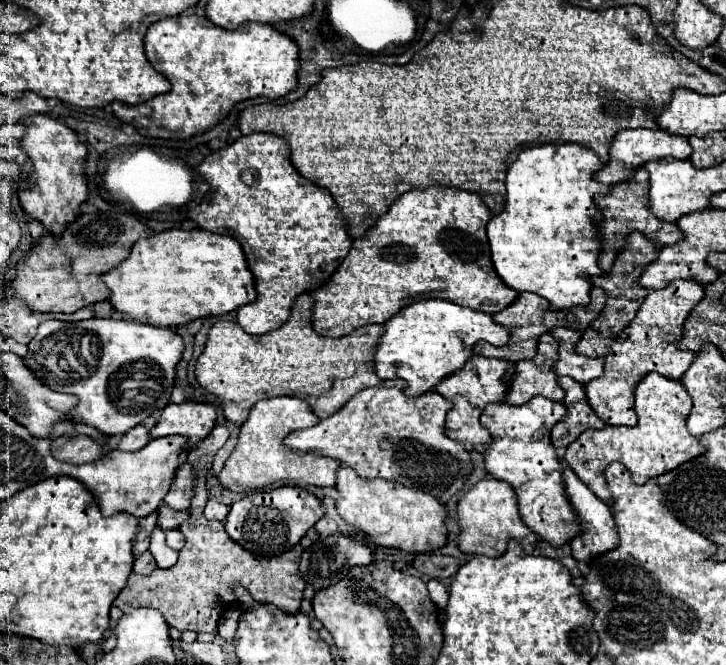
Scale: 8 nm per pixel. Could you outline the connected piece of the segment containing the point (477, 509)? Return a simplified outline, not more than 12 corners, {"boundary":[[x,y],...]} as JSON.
{"boundary":[[486,477],[458,501],[458,549],[498,557],[508,539],[532,551],[536,535],[516,493]]}

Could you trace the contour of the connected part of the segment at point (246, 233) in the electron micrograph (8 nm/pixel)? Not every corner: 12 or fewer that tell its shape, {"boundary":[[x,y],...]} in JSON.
{"boundary":[[238,137],[196,171],[198,227],[242,245],[252,335],[288,319],[352,245],[284,139]]}

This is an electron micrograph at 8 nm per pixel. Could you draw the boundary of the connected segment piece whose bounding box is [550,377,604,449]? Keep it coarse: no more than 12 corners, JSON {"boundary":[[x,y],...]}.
{"boundary":[[558,377],[566,415],[552,427],[556,449],[584,429],[602,429],[580,383]]}

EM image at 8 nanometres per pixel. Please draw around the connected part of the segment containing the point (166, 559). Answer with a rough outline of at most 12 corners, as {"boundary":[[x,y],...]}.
{"boundary":[[156,525],[150,551],[156,565],[166,569],[178,561],[178,551],[164,543],[164,531]]}

